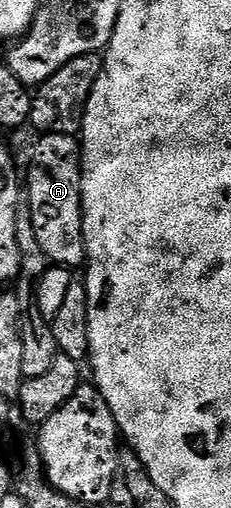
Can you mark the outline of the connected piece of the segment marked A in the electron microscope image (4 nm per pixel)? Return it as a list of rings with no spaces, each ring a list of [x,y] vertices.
[[[45,134],[38,139],[35,155],[31,158],[31,171],[25,174],[25,198],[33,212],[33,232],[37,232],[37,244],[45,252],[48,263],[68,268],[82,267],[87,261],[87,245],[83,235],[83,163],[81,142],[74,134]]]

